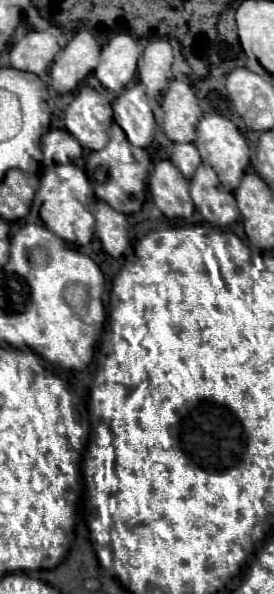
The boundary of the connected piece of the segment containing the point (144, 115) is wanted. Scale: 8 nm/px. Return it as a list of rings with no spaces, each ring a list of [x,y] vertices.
[[[130,84],[112,104],[114,122],[126,132],[132,146],[146,148],[154,136],[154,114],[144,92],[144,84]]]

